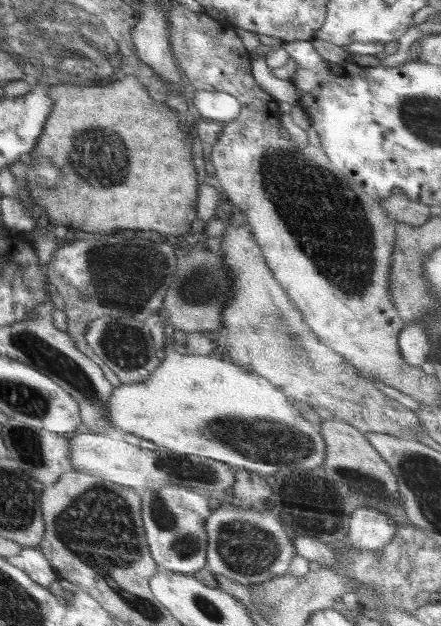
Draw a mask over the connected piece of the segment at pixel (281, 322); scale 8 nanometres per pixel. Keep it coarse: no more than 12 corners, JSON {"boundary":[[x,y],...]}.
{"boundary":[[245,224],[220,330],[180,354],[250,366],[361,433],[416,438],[417,414],[322,344]]}

